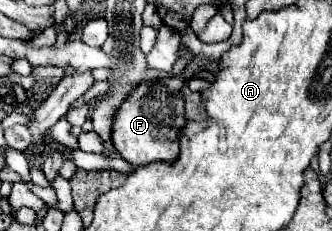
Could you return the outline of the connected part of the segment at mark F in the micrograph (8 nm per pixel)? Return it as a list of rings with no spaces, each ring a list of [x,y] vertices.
[[[180,72],[180,74],[168,74],[164,78],[158,78],[158,80],[146,80],[142,84],[138,84],[134,88],[134,92],[130,94],[130,98],[126,98],[126,102],[120,106],[118,110],[118,118],[114,118],[114,134],[112,134],[112,142],[118,150],[118,154],[128,160],[130,164],[134,166],[146,166],[150,162],[174,162],[174,158],[178,158],[178,134],[180,130],[186,126],[186,118],[184,118],[184,98],[182,98],[182,88],[184,88],[184,82],[192,80],[192,78],[198,78],[198,72],[192,72],[192,74],[186,74],[186,72]]]

